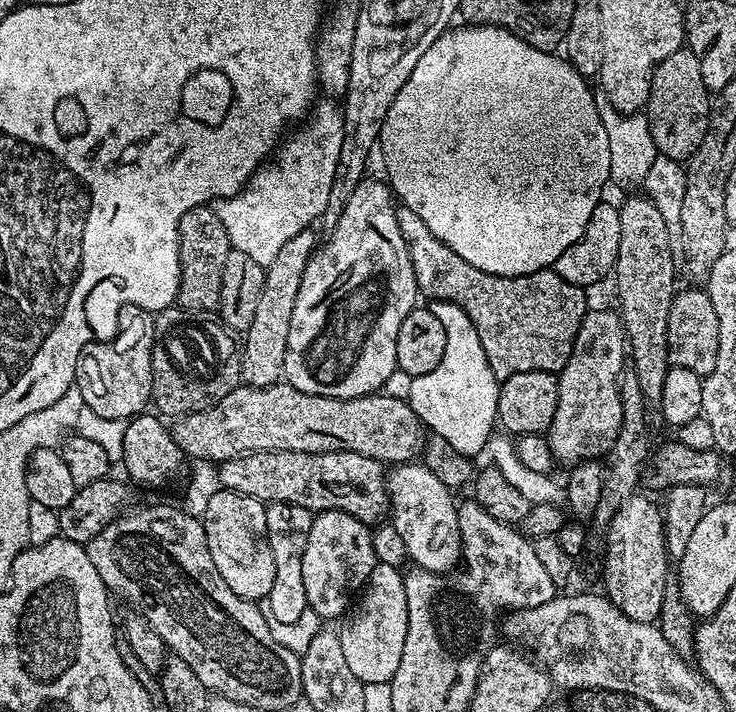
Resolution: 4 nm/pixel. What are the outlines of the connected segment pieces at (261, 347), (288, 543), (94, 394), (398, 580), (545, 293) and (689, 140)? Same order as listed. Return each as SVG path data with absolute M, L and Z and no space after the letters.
M304 228L290 242L278 250L274 262L264 269L264 285L254 310L254 322L250 330L243 333L240 348L240 378L249 388L265 388L281 383L286 358L286 338L290 334L290 314L294 314L294 298L298 298L298 286L302 284L302 274L308 265L308 259L318 247L315 231Z
M271 502L266 507L266 534L268 545L274 554L274 586L270 586L270 594L266 598L266 612L268 616L282 622L298 622L298 618L302 618L304 611L309 608L306 585L302 579L302 554L310 538L313 515L302 506L286 502Z
M128 324L119 329L114 339L107 342L93 342L85 347L79 367L82 374L77 375L75 387L82 390L84 406L94 410L98 418L129 421L134 416L141 415L144 407L149 407L152 399L152 337L154 328L148 324Z
M376 563L368 576L368 583L359 593L344 622L338 628L342 655L346 657L354 678L358 678L364 685L391 682L394 670L398 670L398 662L402 662L402 646L406 646L408 611L404 572L395 564Z
M403 206L397 207L396 217L398 218L398 226L402 230L402 238L408 247L410 254L410 262L414 266L414 278L416 279L416 287L421 293L428 295L429 301L445 300L451 304L457 304L462 310L466 310L466 314L470 318L470 322L474 322L474 330L478 330L478 338L482 342L482 350L486 350L486 358L492 367L492 373L498 378L503 378L514 374L515 372L551 372L558 374L566 365L572 353L572 341L576 339L580 323L586 311L584 305L585 289L579 288L576 284L566 282L561 278L555 270L545 270L542 272L531 272L525 276L495 276L494 274L486 274L482 270L478 270L474 266L470 266L470 262L466 262L466 258L458 258L458 254L454 254L454 250L450 250L450 246L446 246L438 238L434 238L434 234L430 234L430 230L426 226L426 222L422 222L422 218L418 218L418 214L414 214L414 210Z
M687 46L670 54L670 58L662 58L652 72L646 105L649 130L657 153L679 162L694 155L708 129L709 107L710 93L702 82L702 66L698 66L698 58L694 58Z

